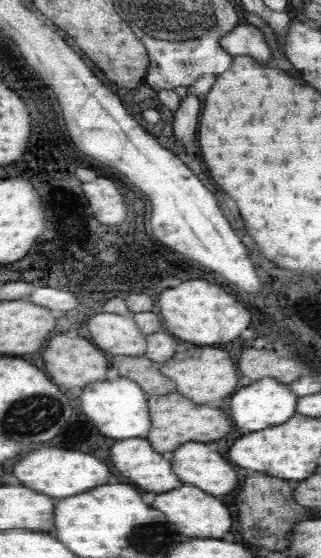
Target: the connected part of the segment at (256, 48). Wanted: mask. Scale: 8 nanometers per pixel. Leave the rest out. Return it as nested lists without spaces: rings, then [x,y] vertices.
[[[247,24],[235,27],[221,39],[221,45],[232,54],[234,58],[239,56],[253,56],[255,60],[261,60],[263,64],[269,64],[271,48],[267,45],[265,37],[259,28]]]

